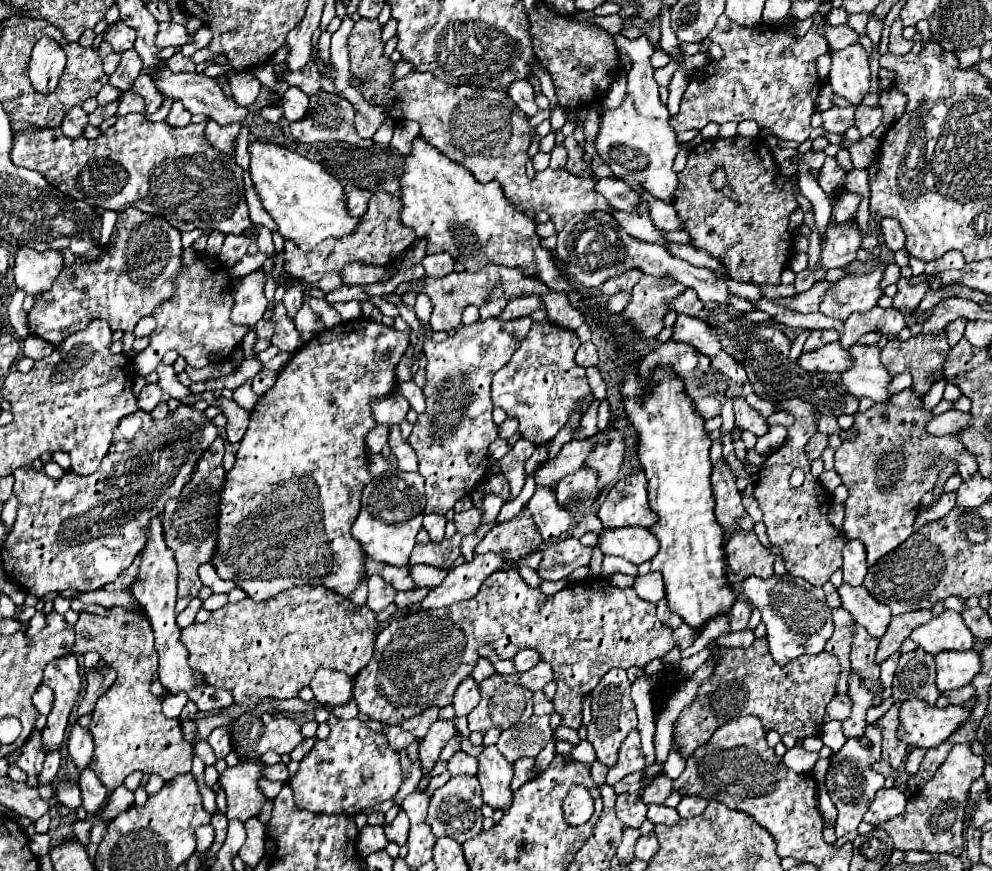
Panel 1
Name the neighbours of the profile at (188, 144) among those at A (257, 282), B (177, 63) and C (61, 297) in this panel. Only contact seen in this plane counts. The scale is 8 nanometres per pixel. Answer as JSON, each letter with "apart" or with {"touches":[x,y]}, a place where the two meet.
{"A":"apart","B":"apart","C":{"touches":[153,214]}}

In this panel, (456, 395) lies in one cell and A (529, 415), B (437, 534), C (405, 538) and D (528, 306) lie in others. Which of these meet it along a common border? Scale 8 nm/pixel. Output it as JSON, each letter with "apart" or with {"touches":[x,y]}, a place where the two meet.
{"A":{"touches":[505,364]},"B":{"touches":[435,512]},"C":{"touches":[423,490]},"D":{"touches":[513,318]}}

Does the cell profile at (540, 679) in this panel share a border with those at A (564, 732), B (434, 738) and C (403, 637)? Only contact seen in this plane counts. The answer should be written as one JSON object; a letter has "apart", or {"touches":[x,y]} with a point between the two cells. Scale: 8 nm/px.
{"A":"apart","B":"apart","C":{"touches":[550,666]}}

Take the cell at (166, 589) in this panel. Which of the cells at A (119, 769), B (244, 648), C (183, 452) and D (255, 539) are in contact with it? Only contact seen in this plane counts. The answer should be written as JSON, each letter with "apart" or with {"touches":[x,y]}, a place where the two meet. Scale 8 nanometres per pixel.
{"A":{"touches":[153,635]},"B":{"touches":[186,650]},"C":{"touches":[143,533]},"D":"apart"}

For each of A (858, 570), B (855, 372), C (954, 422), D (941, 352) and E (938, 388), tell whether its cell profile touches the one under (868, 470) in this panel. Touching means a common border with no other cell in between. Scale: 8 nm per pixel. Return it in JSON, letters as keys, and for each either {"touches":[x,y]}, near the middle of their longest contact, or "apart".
{"A":{"touches":[863,549]},"B":{"touches":[883,402]},"C":{"touches":[933,434]},"D":{"touches":[914,393]},"E":{"touches":[922,407]}}

